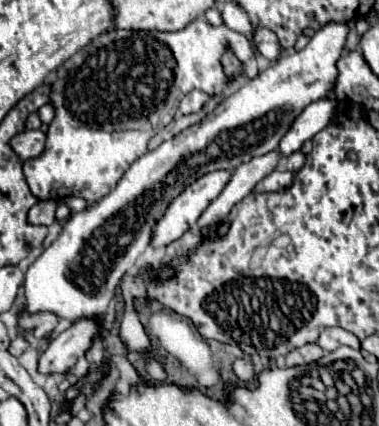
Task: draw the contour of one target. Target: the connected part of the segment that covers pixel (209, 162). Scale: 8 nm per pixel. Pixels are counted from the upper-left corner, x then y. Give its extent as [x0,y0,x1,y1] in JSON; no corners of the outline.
[25,23,349,371]

